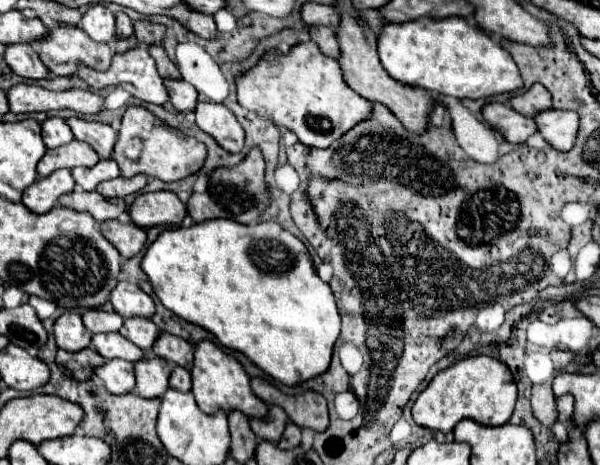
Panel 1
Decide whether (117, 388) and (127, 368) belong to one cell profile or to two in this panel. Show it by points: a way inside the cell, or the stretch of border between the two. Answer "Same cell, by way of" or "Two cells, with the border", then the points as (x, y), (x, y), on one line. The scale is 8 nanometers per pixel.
Same cell, by way of (112, 383), (114, 369)

